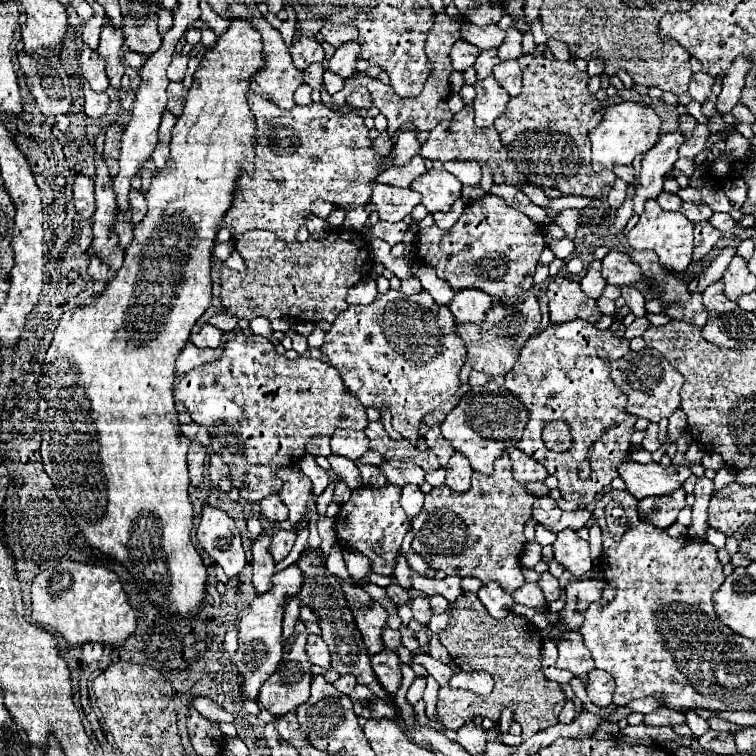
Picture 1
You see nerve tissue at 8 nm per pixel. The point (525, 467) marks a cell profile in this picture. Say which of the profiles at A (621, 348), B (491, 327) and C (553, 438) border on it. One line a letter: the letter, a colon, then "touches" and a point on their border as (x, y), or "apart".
A: touches (533, 458)
B: apart
C: apart

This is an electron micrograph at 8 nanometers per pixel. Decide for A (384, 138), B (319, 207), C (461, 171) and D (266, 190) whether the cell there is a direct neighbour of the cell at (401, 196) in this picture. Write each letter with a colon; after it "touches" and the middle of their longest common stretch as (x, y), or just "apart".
A: apart
B: apart
C: apart
D: touches (371, 192)

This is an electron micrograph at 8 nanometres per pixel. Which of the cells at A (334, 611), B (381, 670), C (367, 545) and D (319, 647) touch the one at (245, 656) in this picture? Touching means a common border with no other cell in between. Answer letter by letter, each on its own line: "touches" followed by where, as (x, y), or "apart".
A: touches (302, 578)
B: apart
C: apart
D: apart

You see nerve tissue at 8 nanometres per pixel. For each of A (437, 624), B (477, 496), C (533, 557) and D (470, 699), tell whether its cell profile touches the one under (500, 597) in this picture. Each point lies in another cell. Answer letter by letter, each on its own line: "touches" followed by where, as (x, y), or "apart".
A: apart
B: touches (498, 585)
C: apart
D: touches (486, 609)

